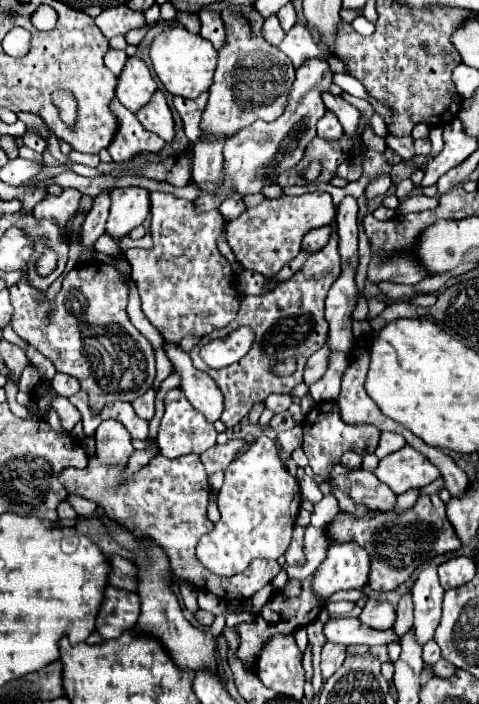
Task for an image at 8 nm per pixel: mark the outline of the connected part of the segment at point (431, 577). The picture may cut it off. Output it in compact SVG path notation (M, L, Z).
M428 565L426 569L422 569L422 573L414 581L410 593L414 599L412 631L418 635L420 643L426 643L432 639L432 635L440 623L440 613L442 613L440 607L442 607L444 589L438 581L436 565Z

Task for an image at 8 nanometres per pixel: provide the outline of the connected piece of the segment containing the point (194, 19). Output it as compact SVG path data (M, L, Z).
M180 13L180 15L178 15L178 21L180 21L180 25L184 25L188 31L200 33L202 23L200 23L198 15L194 15L194 13Z

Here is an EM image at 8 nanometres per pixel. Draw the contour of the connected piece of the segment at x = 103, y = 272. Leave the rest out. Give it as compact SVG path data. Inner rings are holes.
M106 263L72 269L52 305L26 279L10 289L14 305L12 329L48 357L56 371L78 379L80 387L90 395L90 407L94 411L100 411L104 403L112 401L132 403L152 387L156 375L154 349L126 313L128 289L128 277ZM48 307L54 307L52 317L48 317Z

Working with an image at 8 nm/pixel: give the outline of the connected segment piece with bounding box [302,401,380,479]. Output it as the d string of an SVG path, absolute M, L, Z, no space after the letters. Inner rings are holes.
M334 401L330 403L318 403L302 421L302 429L304 429L304 443L302 449L306 453L306 457L310 459L310 467L316 475L320 477L328 477L332 471L330 459L340 459L344 451L354 451L358 455L368 455L374 453L378 447L378 439L380 439L380 431L376 427L348 427L346 423L342 423L340 415L338 415L338 405Z

